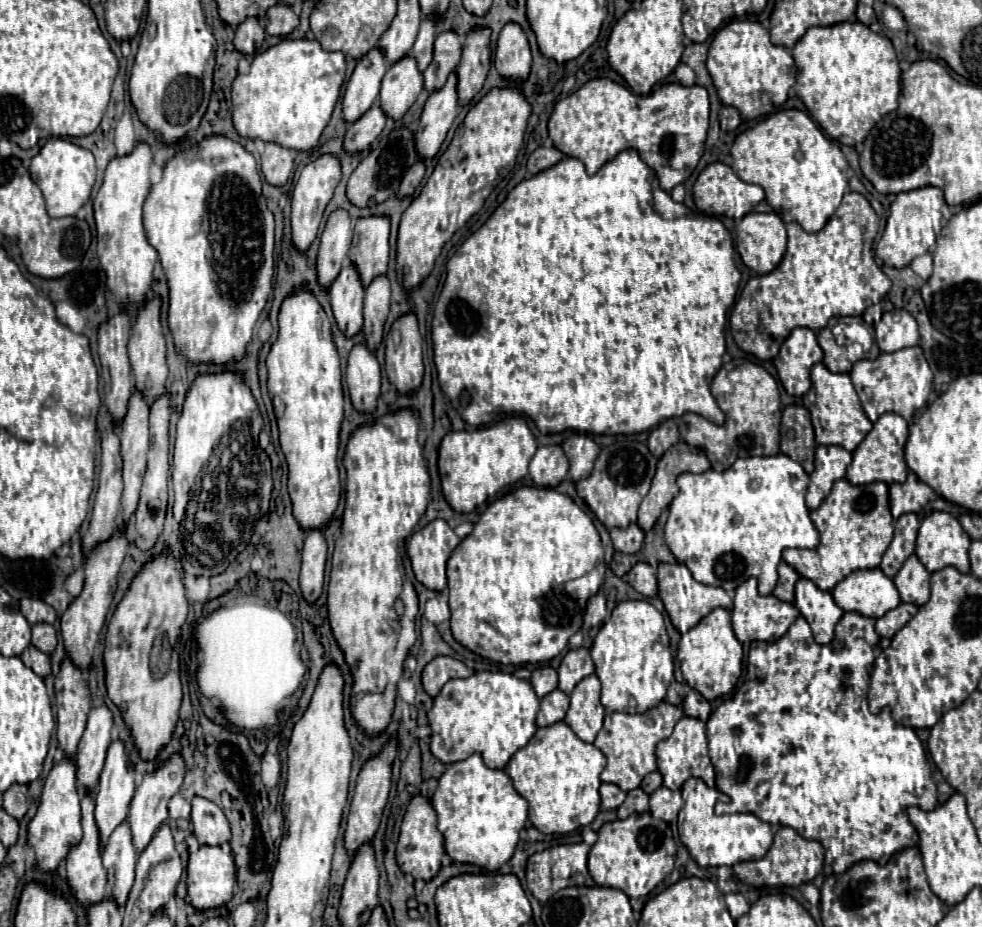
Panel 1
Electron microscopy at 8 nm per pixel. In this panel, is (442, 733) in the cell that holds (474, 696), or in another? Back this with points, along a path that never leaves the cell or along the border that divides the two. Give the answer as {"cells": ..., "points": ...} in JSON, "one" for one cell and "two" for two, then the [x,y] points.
{"cells":"one","points":[[445,727]]}

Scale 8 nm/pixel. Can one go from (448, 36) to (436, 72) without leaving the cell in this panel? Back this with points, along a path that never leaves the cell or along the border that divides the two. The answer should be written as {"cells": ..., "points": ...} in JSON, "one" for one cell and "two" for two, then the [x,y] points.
{"cells":"one","points":[[449,62]]}

